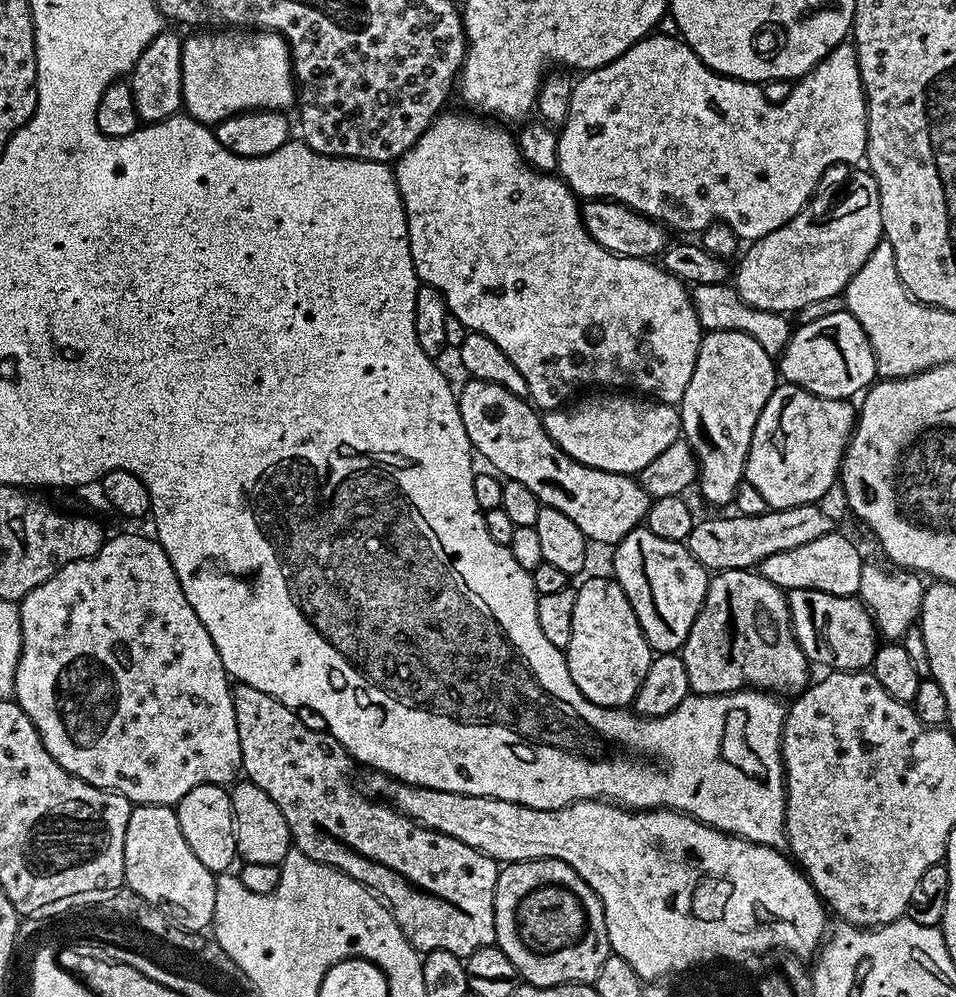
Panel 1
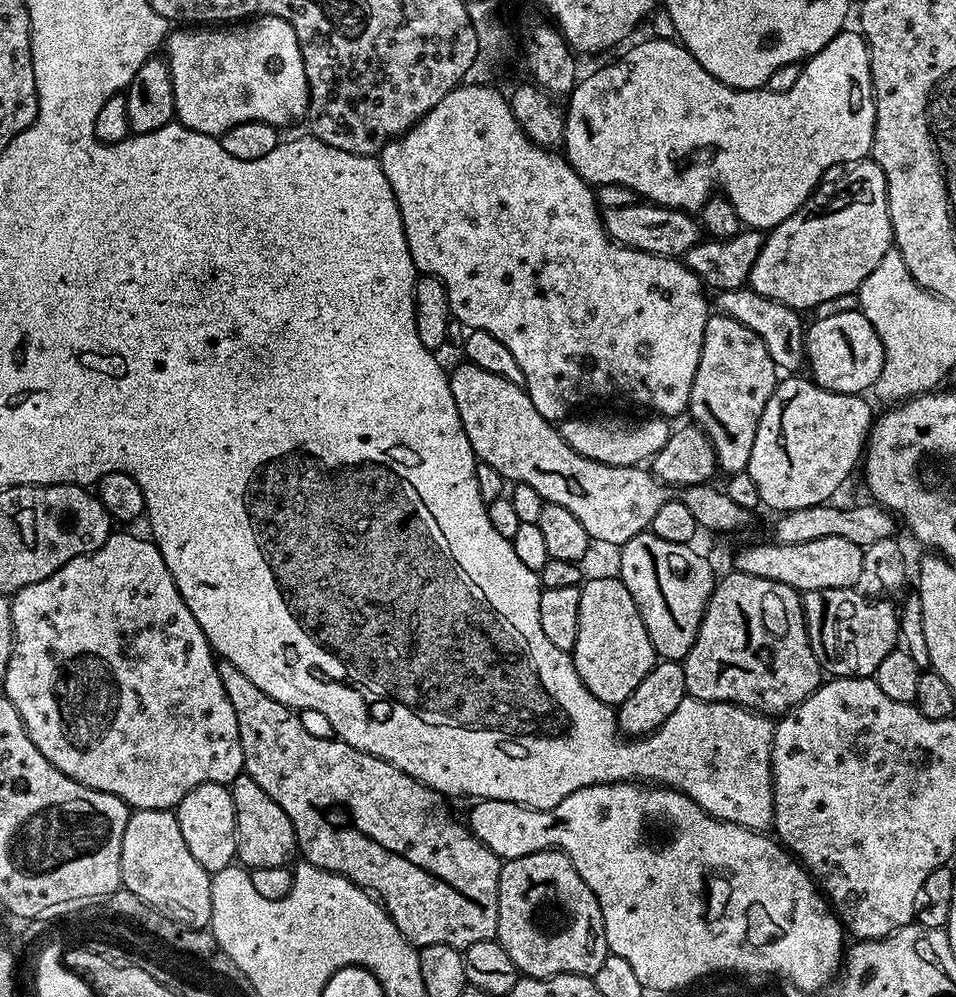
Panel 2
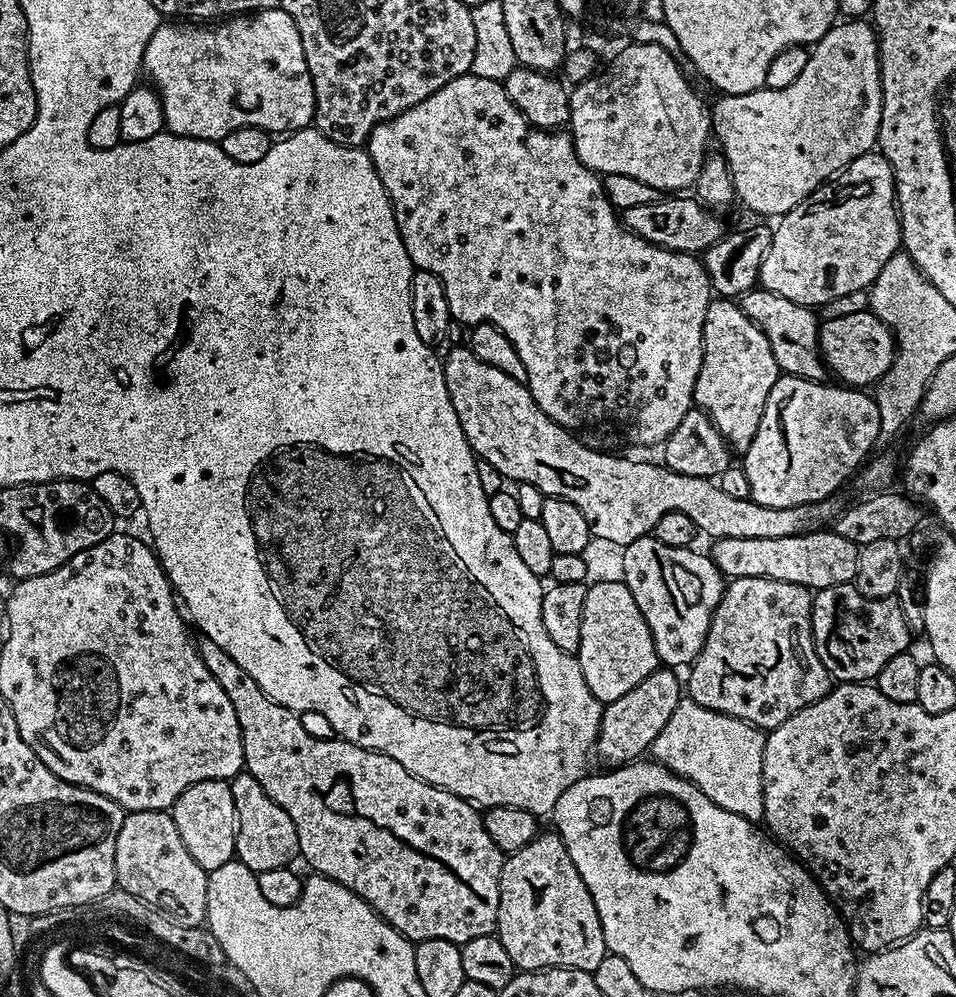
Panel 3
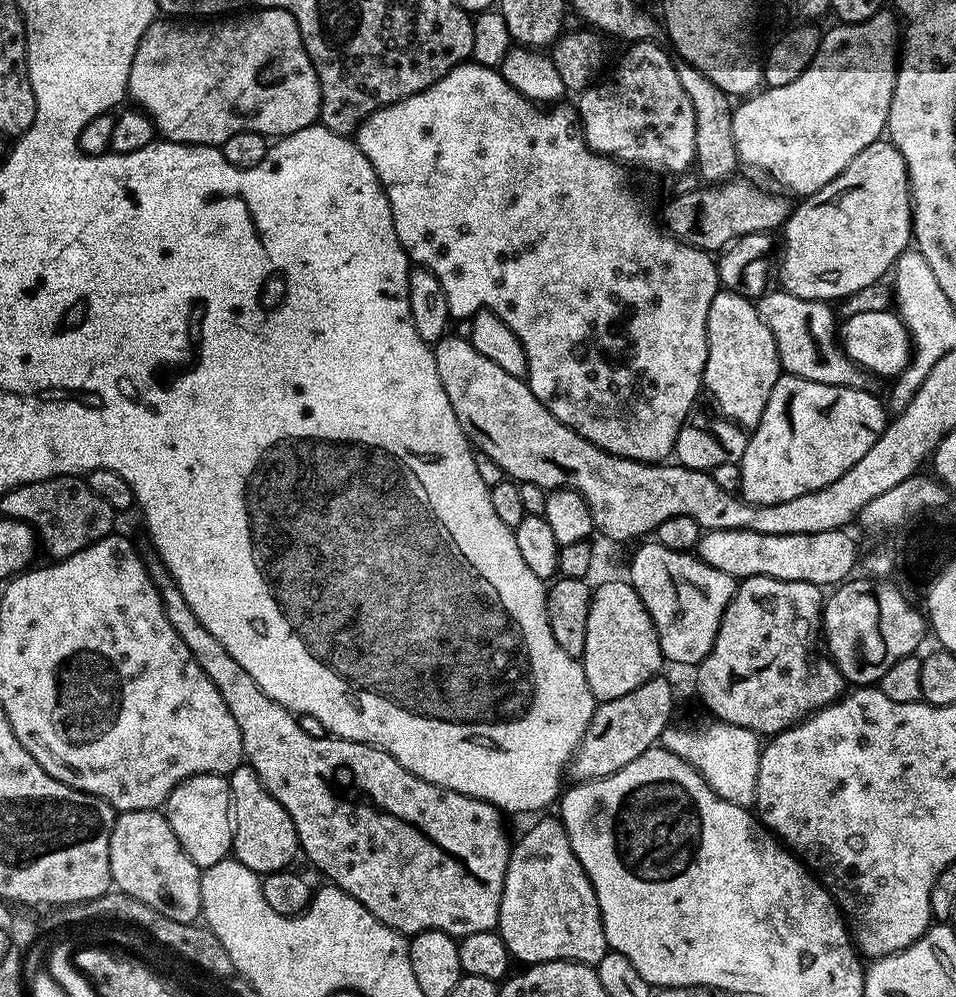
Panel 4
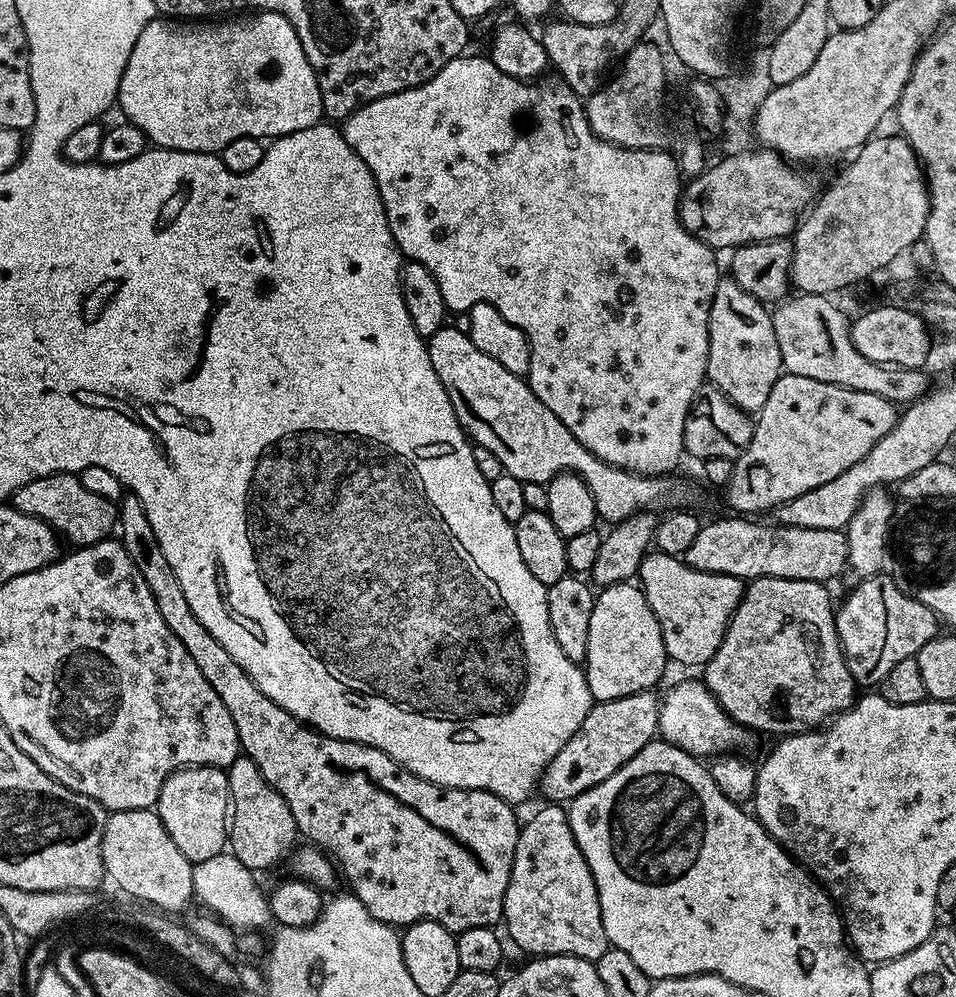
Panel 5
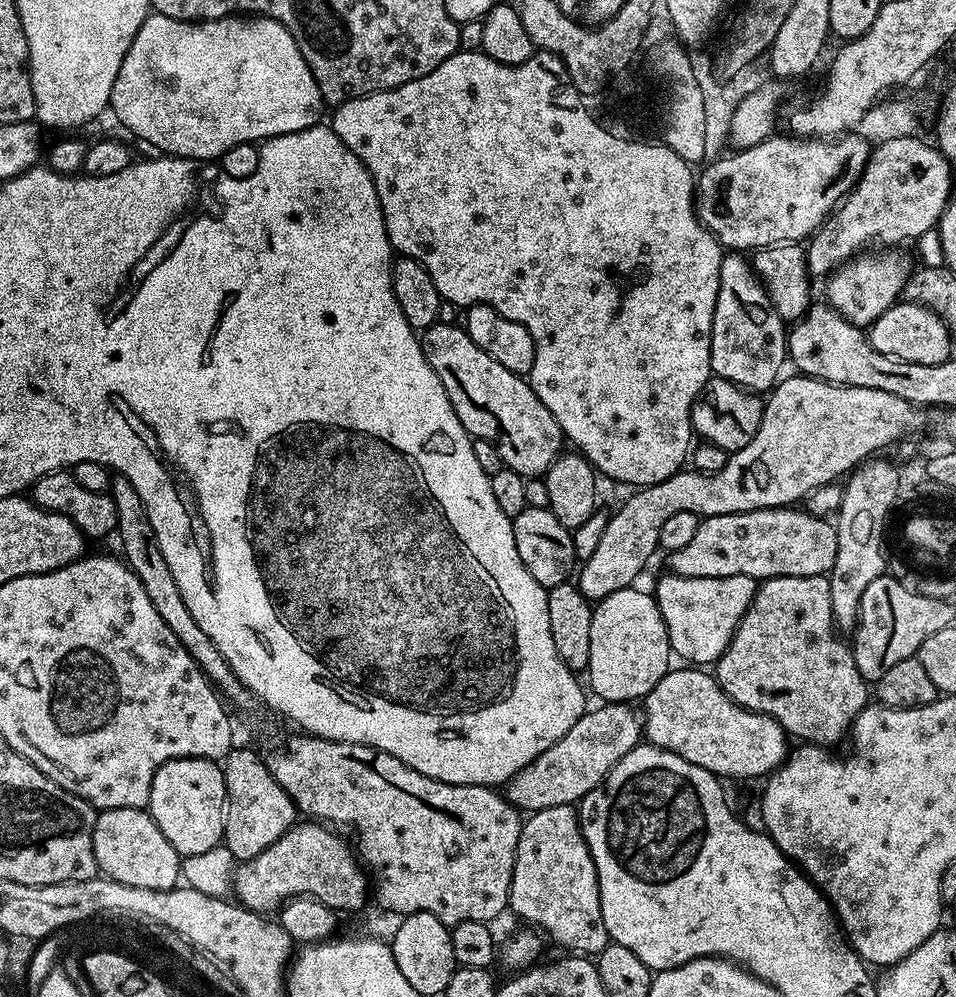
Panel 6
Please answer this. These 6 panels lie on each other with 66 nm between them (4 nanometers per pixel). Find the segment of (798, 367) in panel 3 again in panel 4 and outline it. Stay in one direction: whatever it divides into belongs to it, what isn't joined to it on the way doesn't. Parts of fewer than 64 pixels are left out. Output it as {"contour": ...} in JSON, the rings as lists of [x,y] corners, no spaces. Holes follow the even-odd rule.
{"contour":[[[769,290],[755,301],[755,306],[762,322],[770,326],[770,334],[774,334],[780,367],[787,375],[843,388],[869,387],[869,373],[854,363],[840,346],[838,319],[832,313],[831,303],[798,298],[783,290]]]}

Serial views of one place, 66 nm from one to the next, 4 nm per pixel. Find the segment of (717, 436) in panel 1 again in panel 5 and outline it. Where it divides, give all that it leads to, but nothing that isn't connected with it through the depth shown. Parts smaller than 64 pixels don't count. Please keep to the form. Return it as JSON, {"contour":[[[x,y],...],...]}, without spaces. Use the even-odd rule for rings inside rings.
{"contour":[[[722,278],[714,290],[714,298],[710,306],[708,319],[708,370],[707,379],[722,394],[749,414],[759,414],[762,406],[766,406],[766,398],[770,398],[770,390],[774,390],[774,382],[782,375],[784,363],[778,350],[778,338],[774,336],[772,312],[754,294],[742,290],[742,286],[731,278]]]}

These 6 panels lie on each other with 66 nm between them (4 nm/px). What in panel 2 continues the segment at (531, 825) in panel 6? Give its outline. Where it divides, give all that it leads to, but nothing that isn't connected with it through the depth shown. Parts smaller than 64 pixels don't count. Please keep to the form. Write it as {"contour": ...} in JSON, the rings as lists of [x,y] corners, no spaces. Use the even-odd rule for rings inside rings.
{"contour":[[[559,850],[526,854],[526,858],[514,858],[501,863],[496,939],[506,950],[506,954],[510,954],[510,962],[514,962],[520,973],[525,977],[536,976],[539,980],[558,974],[595,977],[598,966],[602,966],[602,962],[606,962],[610,954],[598,898],[592,893],[590,886],[582,882],[570,858]]]}

